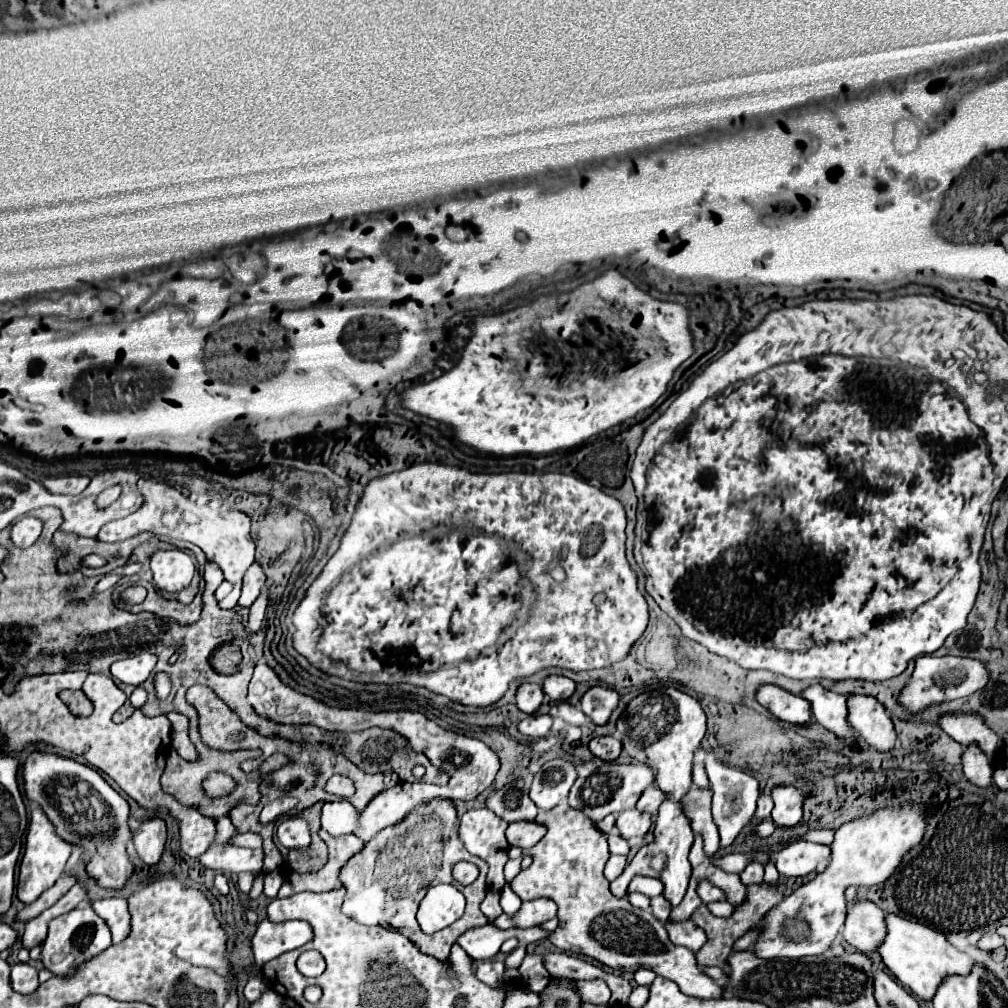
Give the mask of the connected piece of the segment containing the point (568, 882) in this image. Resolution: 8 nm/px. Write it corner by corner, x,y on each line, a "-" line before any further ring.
568,802
548,812
538,812
536,822
546,826
548,832
526,852
532,856
532,866
520,872
510,884
523,902
540,896
556,902
560,922
548,936
556,948
572,954
586,954
612,970
634,972
640,966
650,968
658,976
676,982
688,996
702,1000
724,996
724,988
714,984
714,980
698,968
694,952
684,946
674,946
664,924
650,910
634,908
628,898
616,898
610,892
610,882
604,876
604,866
610,856
608,834
600,832
588,816
568,806

